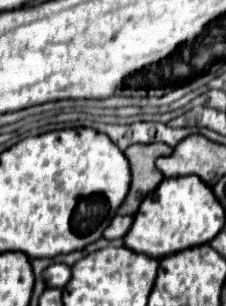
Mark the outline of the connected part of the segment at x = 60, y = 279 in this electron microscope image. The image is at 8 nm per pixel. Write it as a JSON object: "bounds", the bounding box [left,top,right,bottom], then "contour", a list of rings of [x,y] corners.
{"bounds":[42,263,70,287],"contour":[[[54,263],[42,271],[46,287],[64,287],[70,281],[70,267],[62,263]]]}

